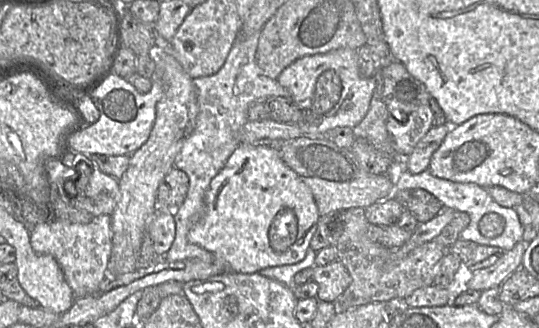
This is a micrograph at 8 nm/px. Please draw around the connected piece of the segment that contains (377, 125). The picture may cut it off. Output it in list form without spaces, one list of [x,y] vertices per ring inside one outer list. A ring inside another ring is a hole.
[[[379,73],[372,76],[376,80],[376,88],[372,95],[367,114],[352,130],[357,139],[367,139],[377,149],[392,153],[397,157],[396,162],[401,161],[395,150],[386,128],[386,120],[389,116],[387,107],[382,100],[382,77]]]

